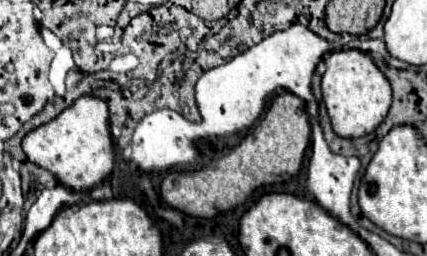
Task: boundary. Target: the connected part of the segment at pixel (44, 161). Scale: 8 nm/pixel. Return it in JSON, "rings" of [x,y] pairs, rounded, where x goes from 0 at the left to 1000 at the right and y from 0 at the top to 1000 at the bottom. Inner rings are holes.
{"rings":[[[192,371],[136,457],[126,457],[108,488],[75,504],[56,535],[52,582],[75,637],[126,676],[145,723],[173,746],[225,730],[262,676],[267,652],[267,559],[248,395],[220,371]]]}

